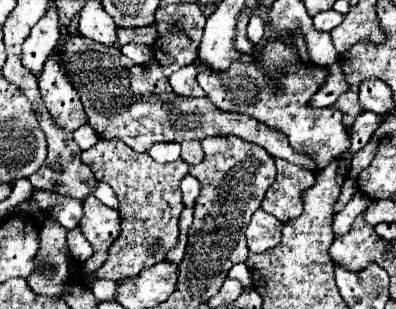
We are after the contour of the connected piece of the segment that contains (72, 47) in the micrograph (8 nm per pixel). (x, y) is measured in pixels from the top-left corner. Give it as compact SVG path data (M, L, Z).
M66 36L64 50L60 50L60 62L70 76L72 86L80 94L84 104L88 124L104 140L122 140L136 152L146 152L154 142L178 142L182 146L182 160L196 164L202 160L200 142L208 136L228 136L234 134L246 142L258 144L268 150L274 158L284 158L292 164L300 164L312 170L312 160L292 152L288 138L252 116L236 116L220 112L208 98L184 98L178 96L168 78L164 76L158 60L146 64L134 64L126 58L120 48L106 46L94 40L84 40L84 36Z

